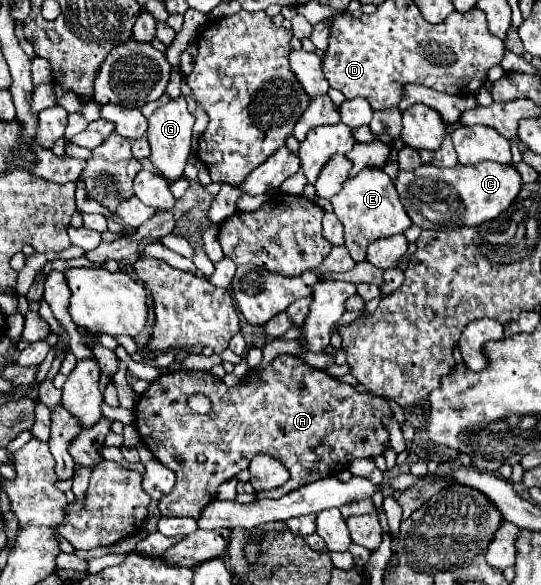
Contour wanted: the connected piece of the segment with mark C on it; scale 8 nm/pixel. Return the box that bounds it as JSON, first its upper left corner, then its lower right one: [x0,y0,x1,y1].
[393,162,521,230]

